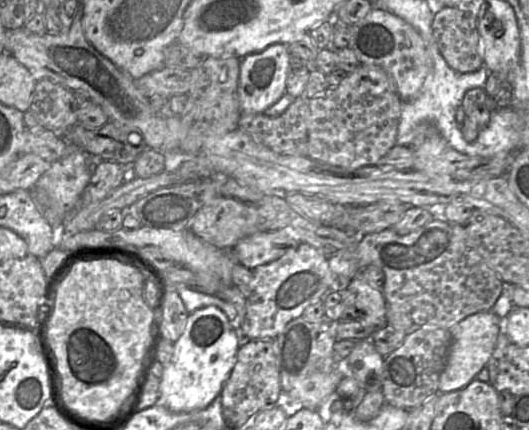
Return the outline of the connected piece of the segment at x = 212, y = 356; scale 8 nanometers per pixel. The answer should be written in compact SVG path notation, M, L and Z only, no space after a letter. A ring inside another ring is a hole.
M208 306L190 313L179 339L173 344L174 353L170 363L164 366L160 381L160 398L156 404L163 404L175 413L191 412L206 408L222 391L243 338L233 329L226 315L215 306Z

